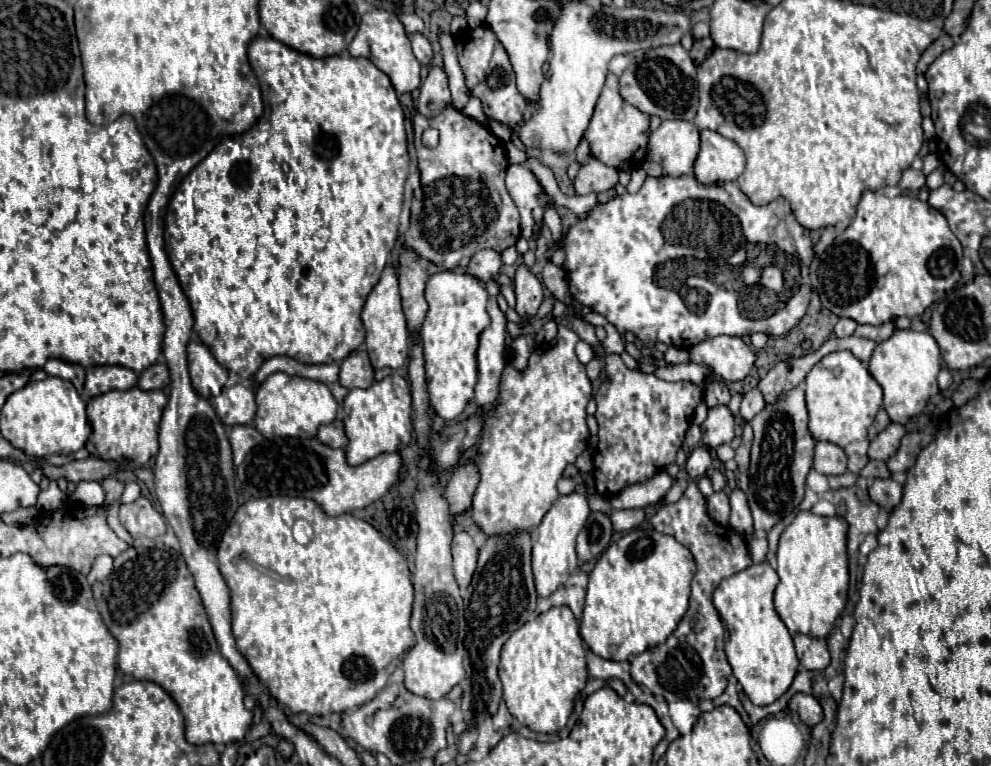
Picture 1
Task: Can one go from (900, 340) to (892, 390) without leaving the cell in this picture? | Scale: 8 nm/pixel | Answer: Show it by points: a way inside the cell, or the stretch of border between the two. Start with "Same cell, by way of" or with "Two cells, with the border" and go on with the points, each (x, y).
Same cell, by way of (908, 363)

